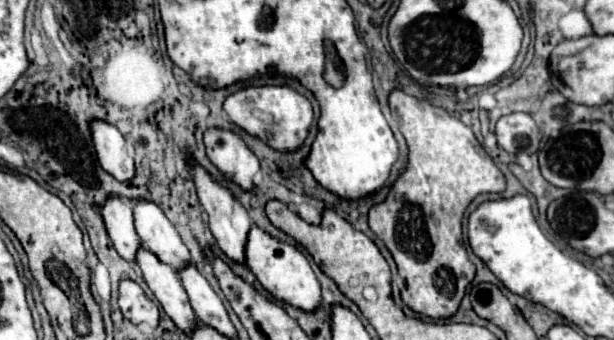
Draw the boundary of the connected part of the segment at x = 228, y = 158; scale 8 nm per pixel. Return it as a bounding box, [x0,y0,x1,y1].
[204,128,260,190]

